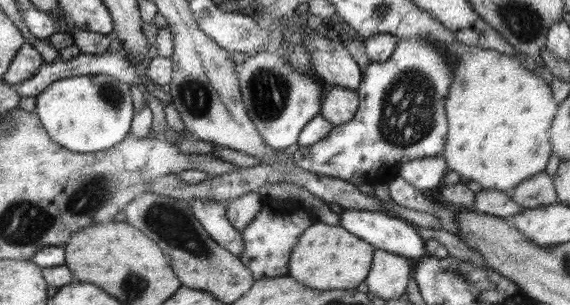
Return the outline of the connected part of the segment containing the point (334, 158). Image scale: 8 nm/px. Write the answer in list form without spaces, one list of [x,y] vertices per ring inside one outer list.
[[[413,37],[412,39],[402,39],[396,44],[393,55],[386,61],[370,62],[364,69],[363,78],[360,87],[357,89],[359,97],[359,106],[356,115],[346,123],[337,125],[332,128],[332,131],[324,138],[306,147],[300,146],[293,155],[293,162],[302,169],[325,175],[328,177],[340,178],[358,185],[360,182],[368,183],[372,186],[375,183],[386,183],[394,179],[398,175],[398,171],[407,161],[423,158],[423,157],[436,157],[442,156],[447,140],[448,122],[445,114],[445,101],[448,93],[448,88],[451,84],[452,73],[451,63],[454,61],[446,60],[446,53],[442,48],[427,41],[425,37]]]

